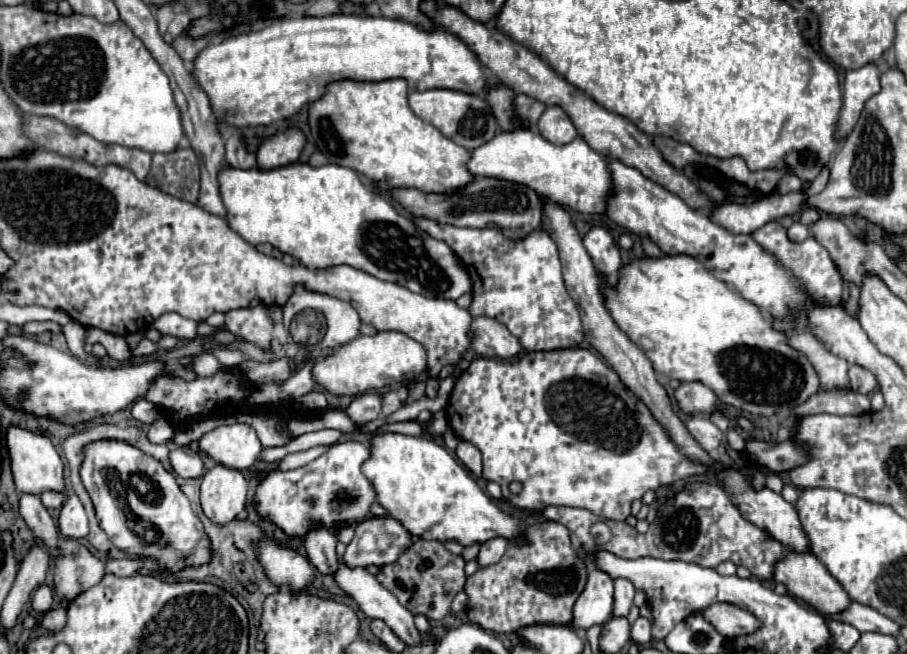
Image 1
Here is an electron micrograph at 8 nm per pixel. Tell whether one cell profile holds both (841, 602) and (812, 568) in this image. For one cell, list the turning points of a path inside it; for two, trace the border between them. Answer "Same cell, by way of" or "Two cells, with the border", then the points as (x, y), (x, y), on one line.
Same cell, by way of (839, 593)

